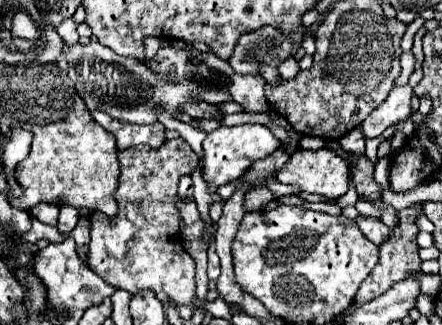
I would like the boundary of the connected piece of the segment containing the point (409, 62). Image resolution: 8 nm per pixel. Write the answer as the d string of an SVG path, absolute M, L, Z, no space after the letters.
M403 52L401 54L401 74L395 80L395 86L405 86L409 82L409 76L415 70L415 62L417 62L417 58L415 58L413 52Z

